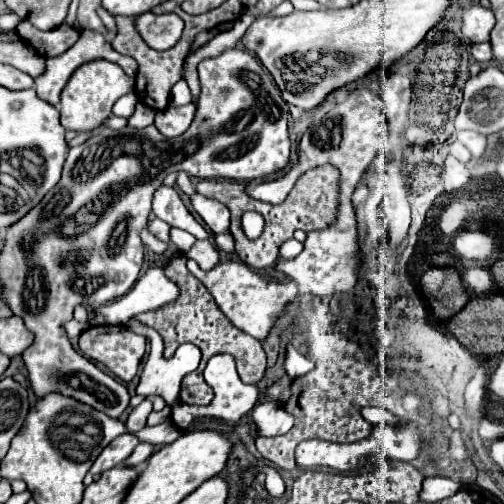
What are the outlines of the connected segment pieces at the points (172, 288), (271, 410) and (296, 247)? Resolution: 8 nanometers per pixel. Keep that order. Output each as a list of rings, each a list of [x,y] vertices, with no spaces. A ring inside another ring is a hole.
[[[150,266],[142,278],[118,300],[98,308],[98,312],[106,318],[108,324],[122,324],[126,326],[128,320],[142,312],[158,310],[178,298],[178,286],[166,278],[160,266]]]
[[[260,402],[254,408],[254,422],[260,436],[280,436],[294,426],[294,416],[288,414],[280,402]]]
[[[288,240],[288,242],[284,242],[282,246],[280,246],[280,258],[286,258],[286,260],[290,260],[290,258],[296,258],[298,254],[302,252],[302,244],[298,242],[298,240]]]

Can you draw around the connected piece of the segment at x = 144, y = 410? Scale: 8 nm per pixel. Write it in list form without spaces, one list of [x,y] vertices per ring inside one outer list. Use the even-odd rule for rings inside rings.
[[[144,400],[140,406],[132,408],[130,416],[128,416],[126,422],[124,422],[126,430],[128,430],[128,432],[138,432],[138,430],[142,430],[142,428],[146,426],[146,420],[148,420],[148,414],[150,414],[150,412],[152,412],[152,402],[150,402],[150,400]]]

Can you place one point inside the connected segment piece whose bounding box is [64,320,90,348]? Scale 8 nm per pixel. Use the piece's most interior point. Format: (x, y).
(74, 328)

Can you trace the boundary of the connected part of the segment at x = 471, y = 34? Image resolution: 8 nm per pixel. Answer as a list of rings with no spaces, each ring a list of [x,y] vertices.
[[[472,6],[464,10],[462,16],[462,34],[470,42],[488,42],[490,32],[494,28],[494,16],[492,10],[482,8],[482,6]]]

